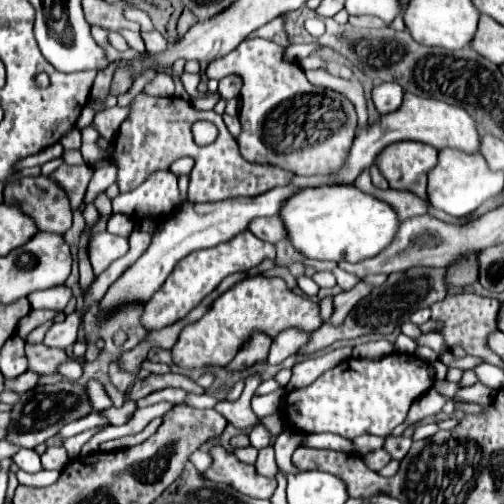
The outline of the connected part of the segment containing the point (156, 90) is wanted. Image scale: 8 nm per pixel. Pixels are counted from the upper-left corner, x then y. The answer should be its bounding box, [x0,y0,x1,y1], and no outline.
[142,74,174,96]

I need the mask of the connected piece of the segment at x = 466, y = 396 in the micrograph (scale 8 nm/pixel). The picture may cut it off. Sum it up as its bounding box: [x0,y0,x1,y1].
[454,382,494,404]

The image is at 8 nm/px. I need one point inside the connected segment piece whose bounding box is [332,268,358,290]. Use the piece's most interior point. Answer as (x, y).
(346, 281)

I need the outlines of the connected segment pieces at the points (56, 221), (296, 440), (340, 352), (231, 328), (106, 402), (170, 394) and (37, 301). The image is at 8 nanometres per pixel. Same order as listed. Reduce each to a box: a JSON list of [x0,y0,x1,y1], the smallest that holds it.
[[4,176,72,234],[274,428,304,474],[286,346,352,390],[172,276,318,368],[88,380,112,408],[138,388,188,408],[28,286,72,310]]

